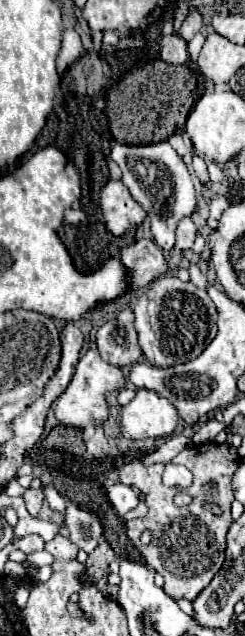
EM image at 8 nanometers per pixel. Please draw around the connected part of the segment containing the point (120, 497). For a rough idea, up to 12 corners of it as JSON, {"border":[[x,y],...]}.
{"border":[[123,483],[107,487],[107,499],[119,517],[139,503],[137,493]]}

